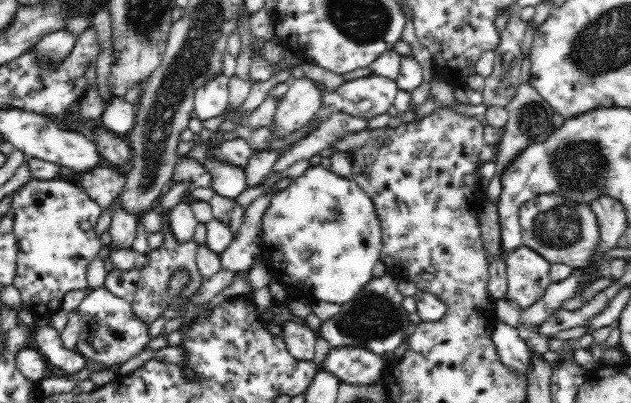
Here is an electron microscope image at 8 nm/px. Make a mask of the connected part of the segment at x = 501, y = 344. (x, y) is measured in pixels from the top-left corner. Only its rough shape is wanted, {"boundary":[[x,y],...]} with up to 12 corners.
{"boundary":[[496,321],[492,333],[506,367],[526,374],[530,356],[518,328]]}

